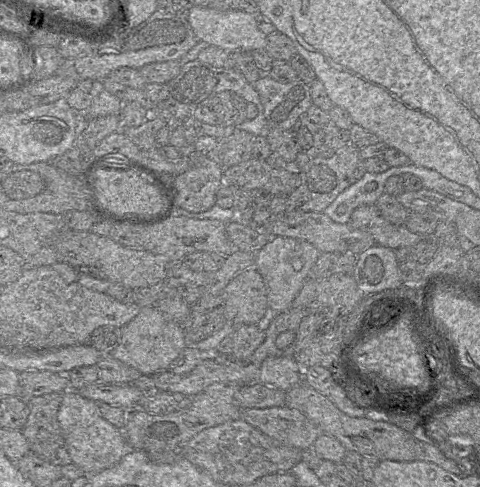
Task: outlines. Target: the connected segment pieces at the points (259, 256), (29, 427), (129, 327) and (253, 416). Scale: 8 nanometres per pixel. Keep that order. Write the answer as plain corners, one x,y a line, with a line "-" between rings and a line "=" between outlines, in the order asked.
272,236
266,245
256,253
255,268
262,275
267,287
268,306
271,313
288,310
311,276
311,271
320,255
311,243
297,238
=
51,393
28,399
29,416
25,427
21,431
28,442
30,454
34,454
58,467
73,463
58,421
62,397
63,393
=
144,306
122,327
121,342
111,356
143,375
154,375
168,370
171,363
187,346
188,342
180,323
153,307
=
283,407
242,410
241,418
280,444
305,450
322,434
300,411

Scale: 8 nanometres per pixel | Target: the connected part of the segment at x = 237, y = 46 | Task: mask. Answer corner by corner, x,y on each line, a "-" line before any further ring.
193,6
189,10
188,20
198,41
219,47
228,53
234,51
252,52
266,48
267,35
258,28
255,14
241,10
218,10

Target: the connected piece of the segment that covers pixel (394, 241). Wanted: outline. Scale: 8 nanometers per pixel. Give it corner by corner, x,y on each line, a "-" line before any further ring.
376,204
362,205
356,208
351,214
349,224
356,229
370,233
373,236
376,245
388,247
393,250
400,247
411,247
414,244
420,242
424,238
431,238
431,237
423,237
419,234
412,233
405,227
405,225
394,225
388,222
380,214

